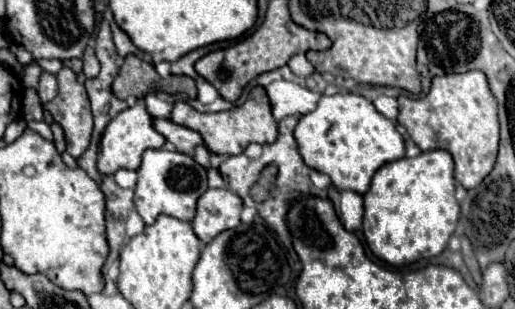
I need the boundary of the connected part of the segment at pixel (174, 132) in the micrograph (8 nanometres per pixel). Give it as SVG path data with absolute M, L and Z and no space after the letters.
M153 119L153 127L177 147L177 151L193 157L199 165L209 165L209 149L203 145L203 139L197 131L173 123L171 119Z

